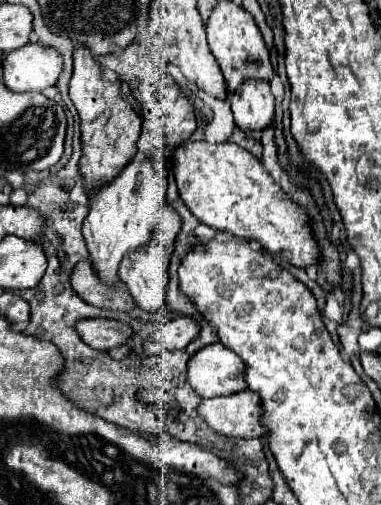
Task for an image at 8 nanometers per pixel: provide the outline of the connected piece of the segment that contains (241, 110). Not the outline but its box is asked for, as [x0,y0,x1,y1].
[230,82,274,132]

